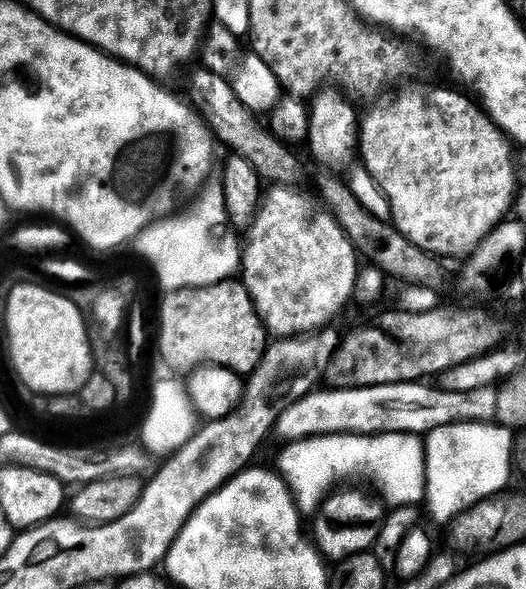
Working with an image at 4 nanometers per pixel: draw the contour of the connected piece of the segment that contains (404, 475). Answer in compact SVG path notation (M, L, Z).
M334 434L314 436L310 439L302 439L289 442L280 455L279 474L288 484L300 508L301 516L315 516L323 508L326 500L333 494L335 485L339 479L352 475L355 471L365 471L373 475L382 486L388 490L388 499L392 505L401 507L416 507L425 502L427 489L427 461L425 459L425 440L419 434Z

